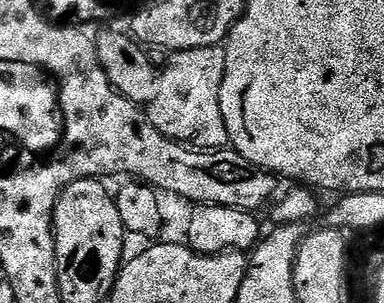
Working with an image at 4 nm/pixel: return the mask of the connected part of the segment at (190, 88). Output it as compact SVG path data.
M220 45L187 49L169 56L168 66L160 73L160 90L154 102L158 131L172 141L195 143L200 147L220 147L228 141L222 119L220 88L226 71L226 55Z

